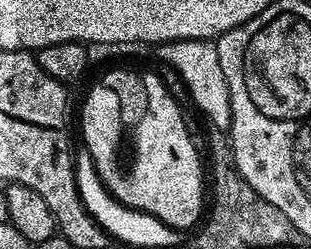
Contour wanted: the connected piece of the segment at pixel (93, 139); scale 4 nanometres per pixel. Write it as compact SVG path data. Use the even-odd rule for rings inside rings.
M112 70L102 75L84 98L80 126L84 129L83 149L88 150L98 176L117 201L148 213L181 232L188 232L196 221L201 221L206 206L206 170L200 167L200 154L192 143L192 134L184 123L179 104L172 99L158 75L143 74L140 70Z

